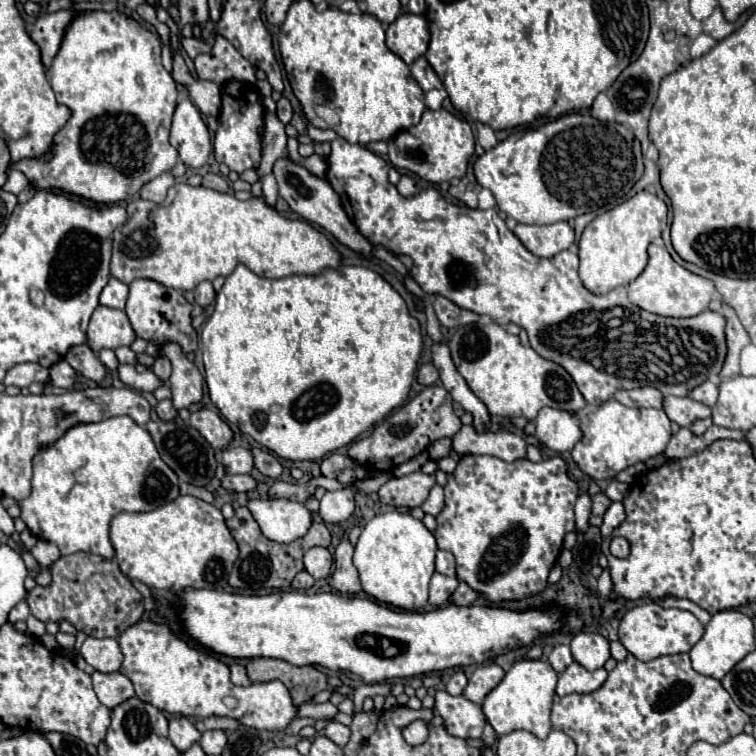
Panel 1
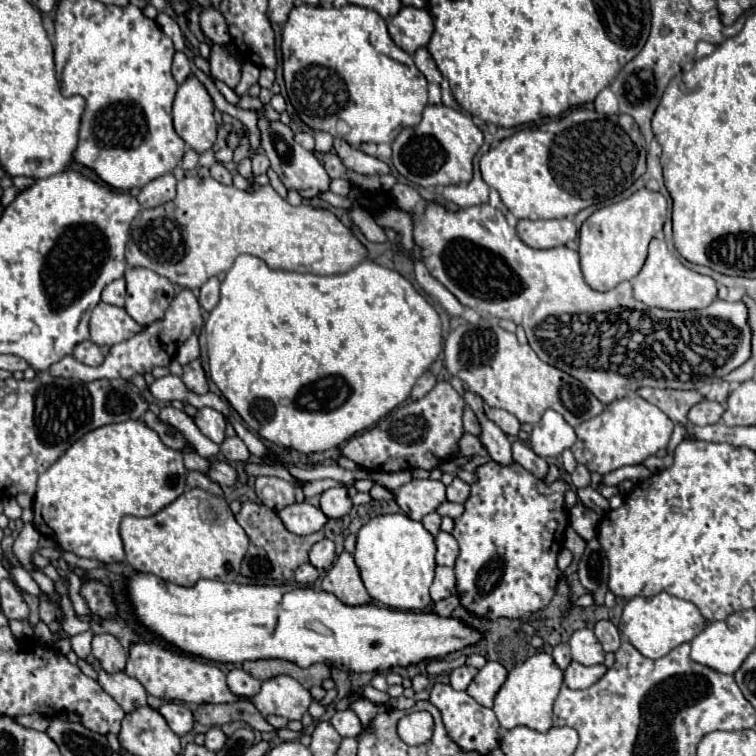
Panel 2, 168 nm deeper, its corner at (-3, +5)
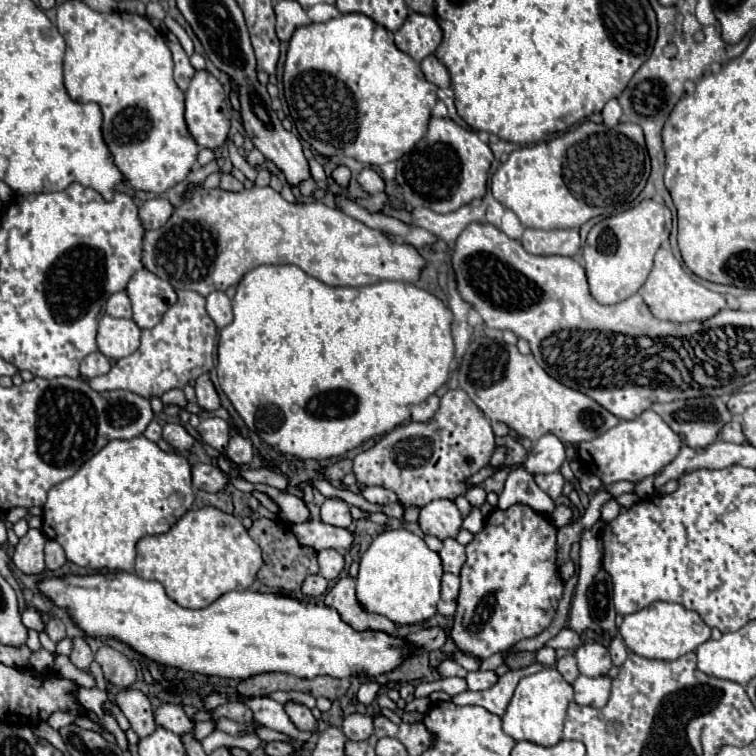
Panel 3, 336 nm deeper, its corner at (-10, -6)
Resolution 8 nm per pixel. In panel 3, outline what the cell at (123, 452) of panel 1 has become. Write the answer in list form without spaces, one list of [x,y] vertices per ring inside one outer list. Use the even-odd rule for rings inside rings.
[[[144,435],[140,437],[134,437],[134,439],[128,439],[128,441],[110,441],[100,453],[96,453],[92,459],[88,459],[78,471],[76,475],[72,475],[70,479],[54,485],[50,491],[48,491],[48,501],[44,505],[44,515],[42,515],[42,533],[48,537],[48,539],[54,539],[62,545],[62,549],[66,551],[66,557],[68,561],[80,565],[80,567],[88,567],[92,571],[134,571],[134,559],[136,559],[136,543],[142,539],[142,537],[148,537],[148,535],[162,535],[166,533],[188,509],[192,509],[192,503],[194,503],[194,491],[192,491],[192,475],[190,475],[192,467],[188,463],[188,459],[184,455],[178,455],[178,453],[166,453],[162,451],[156,443],[152,443],[150,439],[146,439]]]

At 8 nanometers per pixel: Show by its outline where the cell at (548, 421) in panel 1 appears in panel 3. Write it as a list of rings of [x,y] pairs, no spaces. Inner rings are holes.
[[[548,433],[544,437],[538,439],[538,443],[534,445],[534,449],[530,451],[526,463],[524,463],[524,469],[530,473],[530,475],[546,475],[546,473],[554,473],[560,469],[560,465],[566,461],[566,453],[564,453],[564,443]]]

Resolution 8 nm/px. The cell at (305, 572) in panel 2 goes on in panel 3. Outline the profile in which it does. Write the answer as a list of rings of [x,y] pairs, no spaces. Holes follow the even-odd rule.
[[[310,575],[302,583],[302,593],[308,597],[320,597],[322,593],[326,593],[326,589],[328,589],[328,581],[322,575]]]

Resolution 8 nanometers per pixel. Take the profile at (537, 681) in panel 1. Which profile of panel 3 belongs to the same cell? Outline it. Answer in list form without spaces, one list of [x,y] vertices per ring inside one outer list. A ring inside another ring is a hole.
[[[546,667],[540,673],[528,675],[520,679],[514,697],[502,717],[502,729],[506,735],[510,735],[514,741],[530,741],[536,745],[550,747],[562,739],[562,723],[566,717],[568,703],[572,701],[574,691],[572,685],[562,679],[562,675],[556,671],[556,667]]]

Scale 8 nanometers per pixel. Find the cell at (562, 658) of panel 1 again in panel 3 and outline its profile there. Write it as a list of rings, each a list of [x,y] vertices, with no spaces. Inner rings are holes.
[[[566,655],[566,657],[558,659],[556,669],[560,671],[560,675],[562,675],[568,683],[574,683],[576,677],[580,675],[580,673],[578,673],[578,667],[576,667],[576,659],[574,659],[572,655]]]

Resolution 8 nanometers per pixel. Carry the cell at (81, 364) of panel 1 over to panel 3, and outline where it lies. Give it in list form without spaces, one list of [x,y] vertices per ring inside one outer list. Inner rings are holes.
[[[96,351],[96,353],[88,355],[88,357],[82,361],[80,373],[82,373],[84,377],[92,379],[92,377],[98,377],[98,375],[106,375],[106,373],[110,371],[110,367],[112,367],[110,361],[108,361],[100,351]]]

